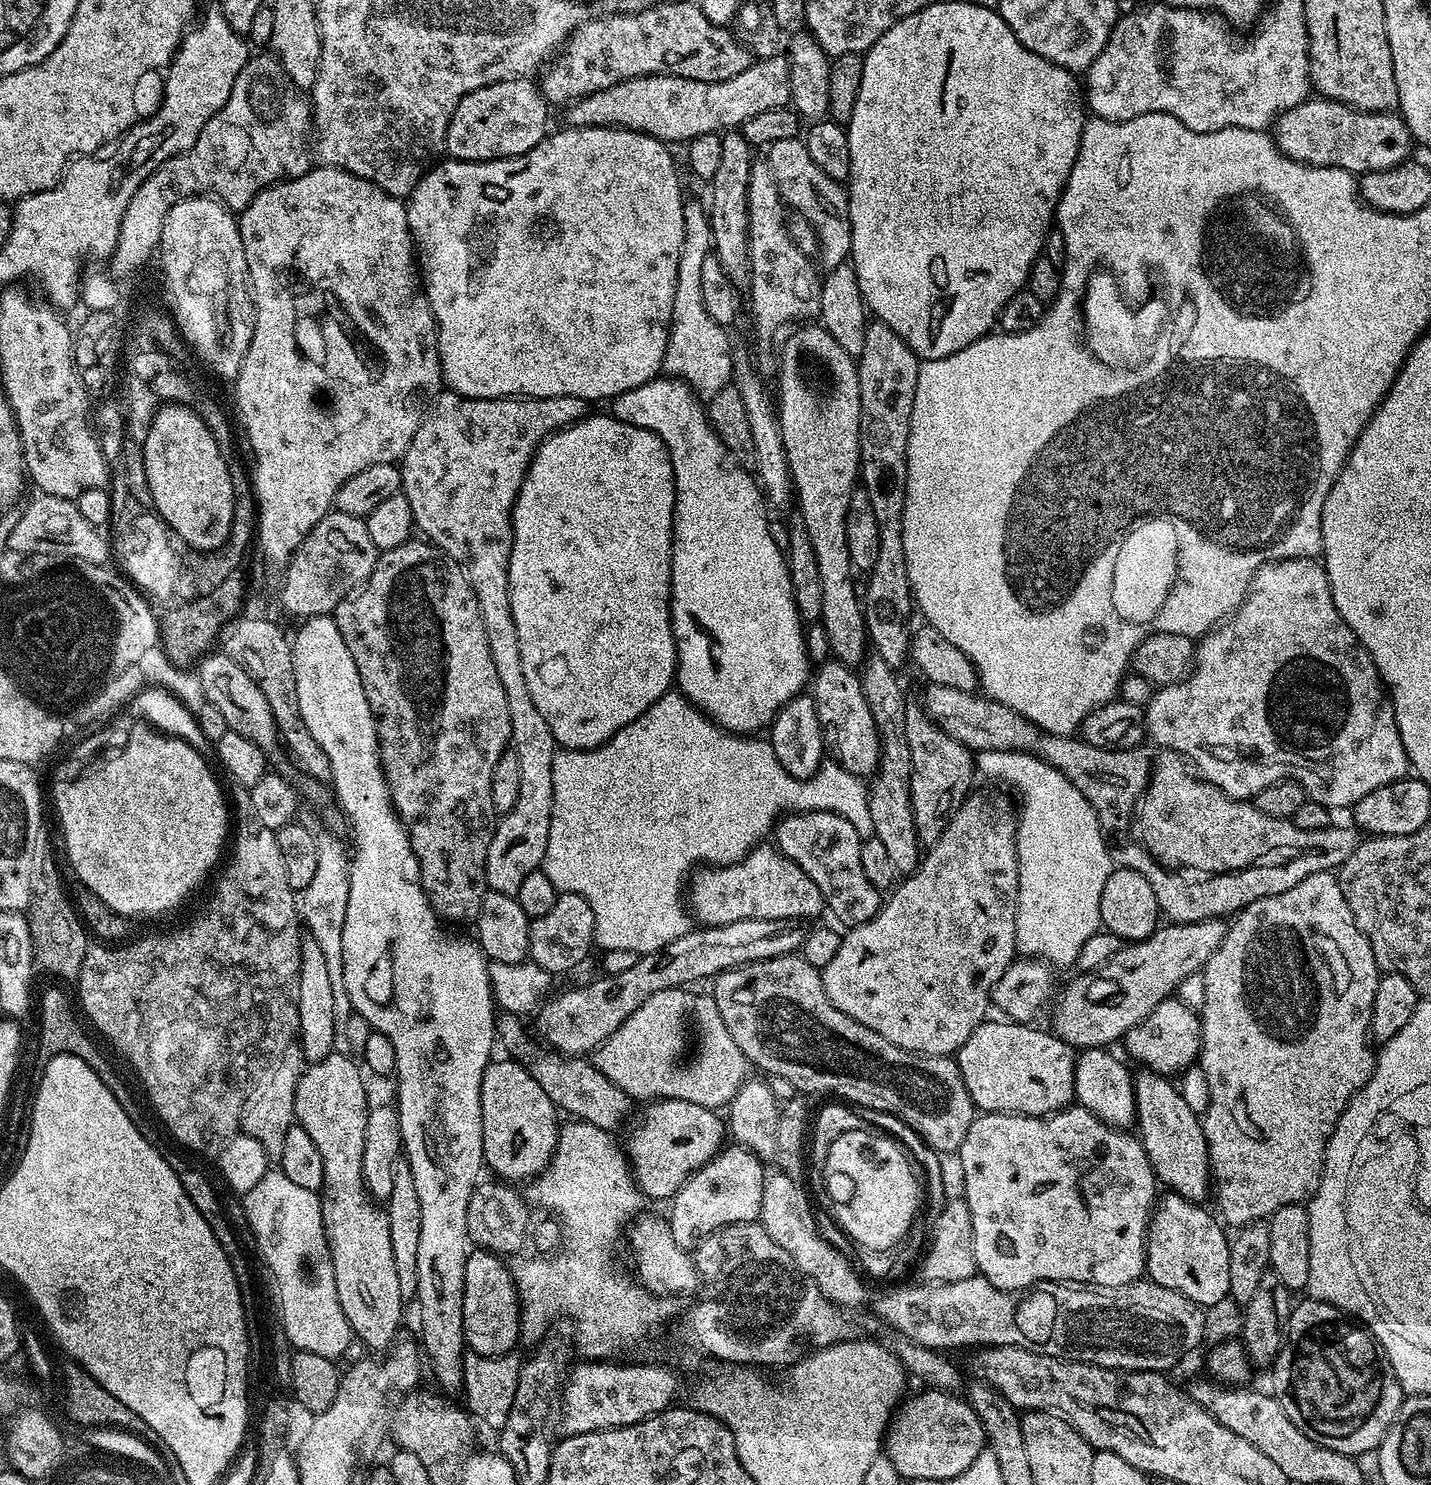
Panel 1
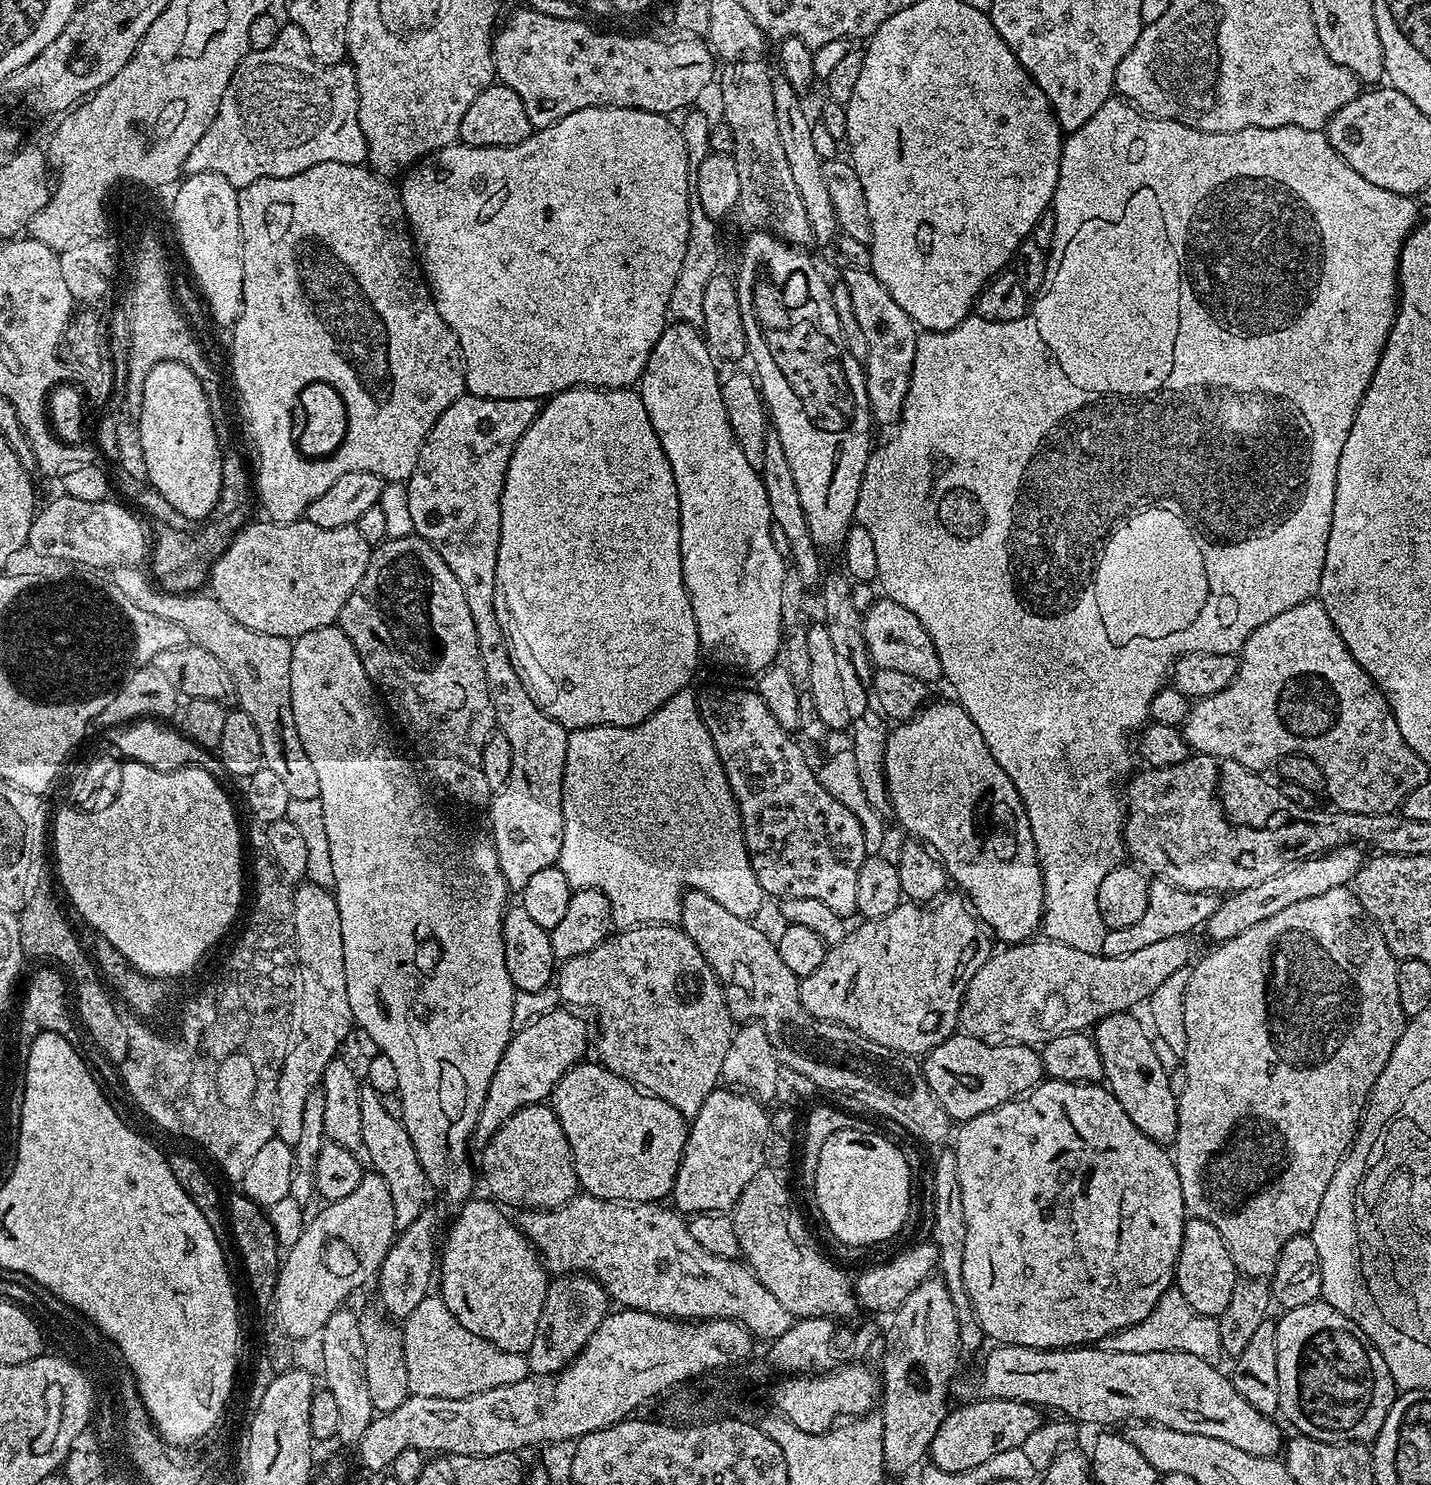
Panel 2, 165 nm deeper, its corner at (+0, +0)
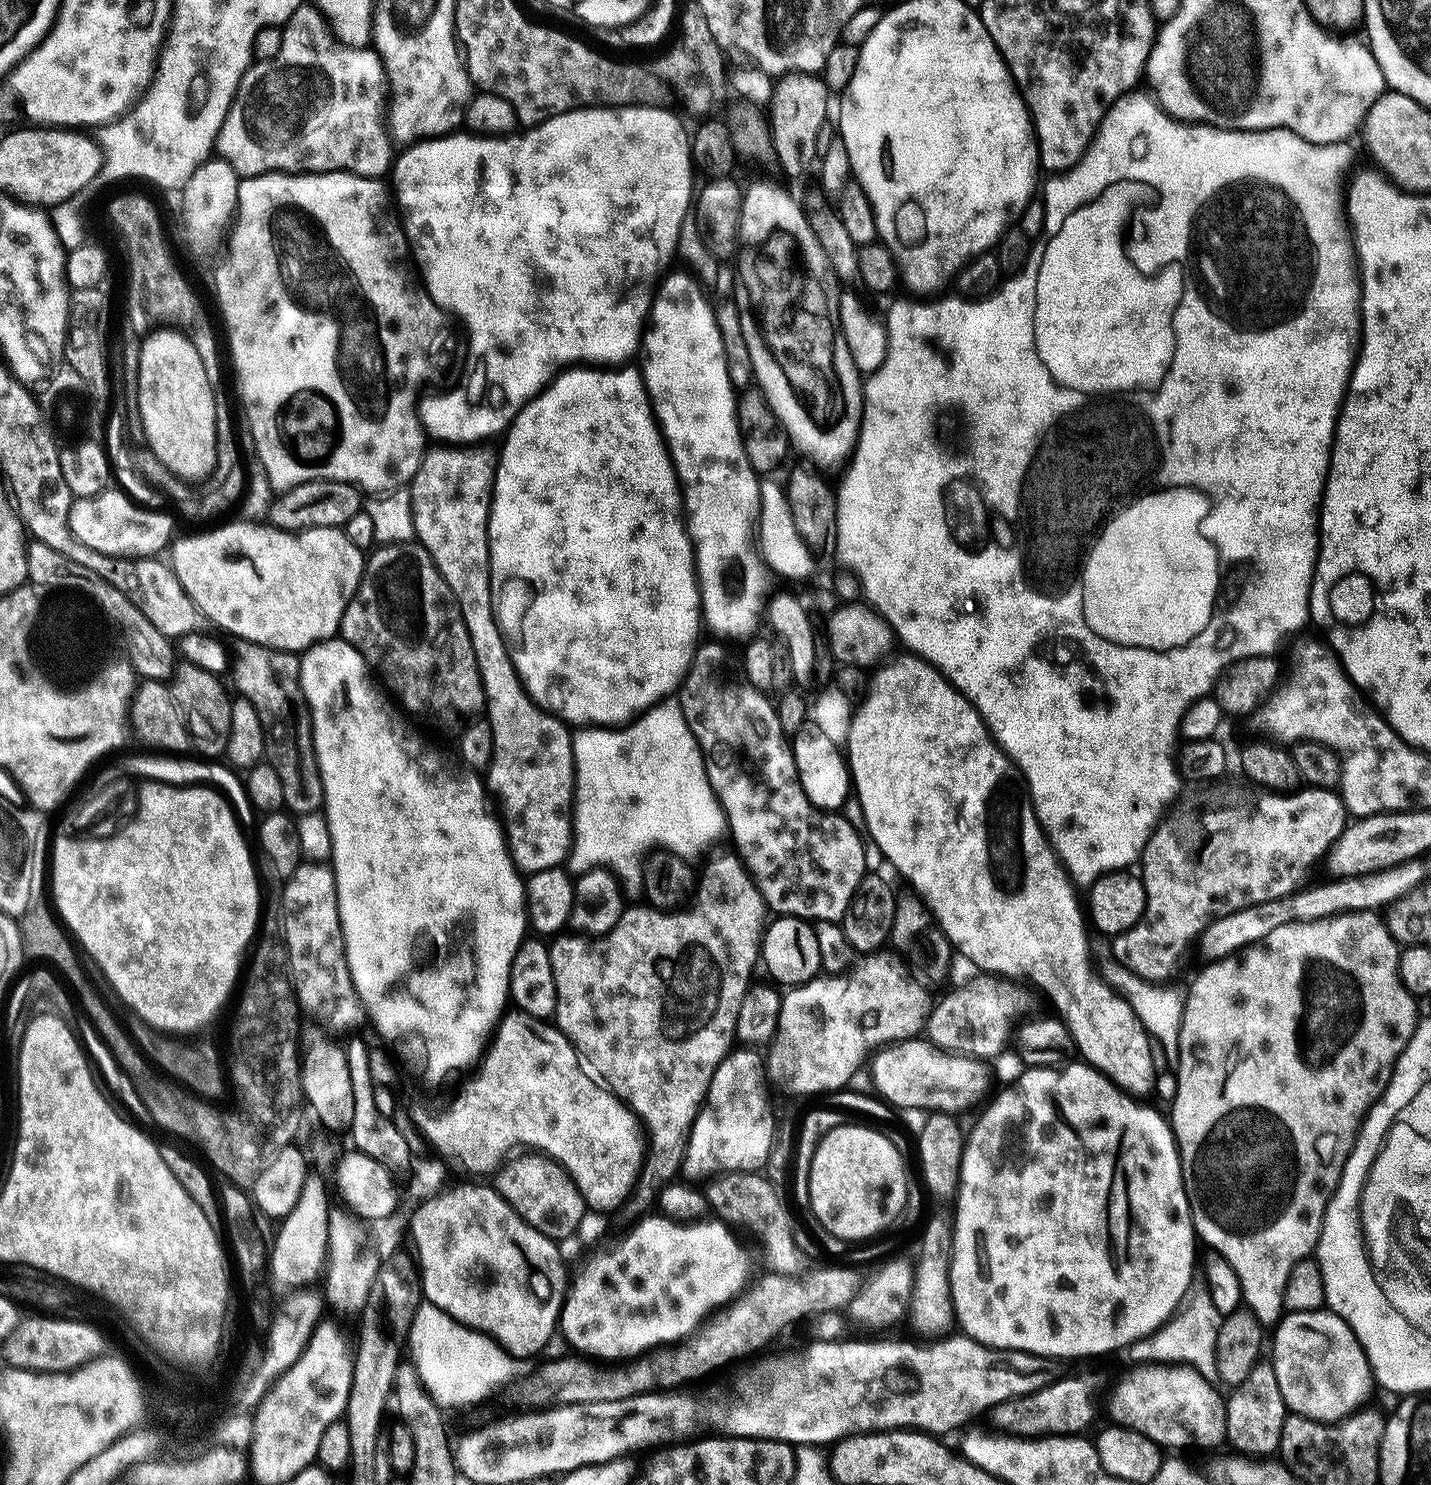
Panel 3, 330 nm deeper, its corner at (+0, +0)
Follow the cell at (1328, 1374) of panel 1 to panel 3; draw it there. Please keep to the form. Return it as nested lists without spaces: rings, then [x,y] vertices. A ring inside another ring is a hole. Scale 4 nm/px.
[[[1327,1310],[1288,1312],[1270,1336],[1270,1363],[1289,1413],[1335,1422],[1351,1416],[1374,1389],[1372,1367],[1350,1326]]]

